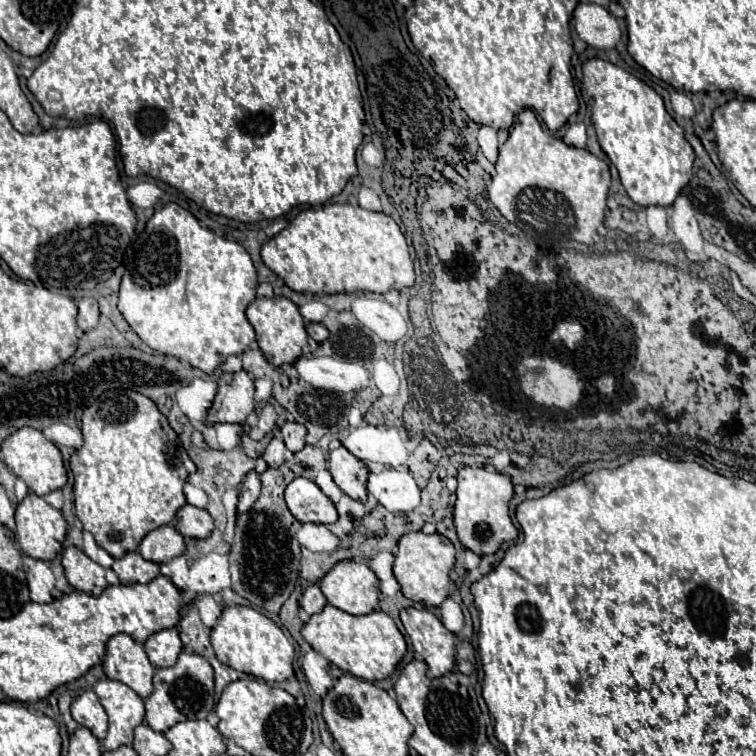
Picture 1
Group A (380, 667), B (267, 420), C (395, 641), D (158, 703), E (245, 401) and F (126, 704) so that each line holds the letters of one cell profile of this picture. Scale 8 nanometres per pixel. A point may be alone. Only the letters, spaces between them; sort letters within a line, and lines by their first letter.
A C
B
D
E
F

